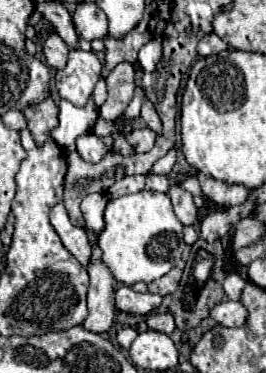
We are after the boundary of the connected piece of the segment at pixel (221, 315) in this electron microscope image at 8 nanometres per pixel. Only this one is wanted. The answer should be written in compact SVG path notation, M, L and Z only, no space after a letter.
M223 300L211 308L209 316L217 320L221 326L243 326L247 320L247 310L241 302Z

